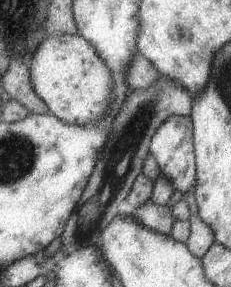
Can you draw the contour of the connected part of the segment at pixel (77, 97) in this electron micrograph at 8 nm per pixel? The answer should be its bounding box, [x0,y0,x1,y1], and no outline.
[27,35,111,126]

